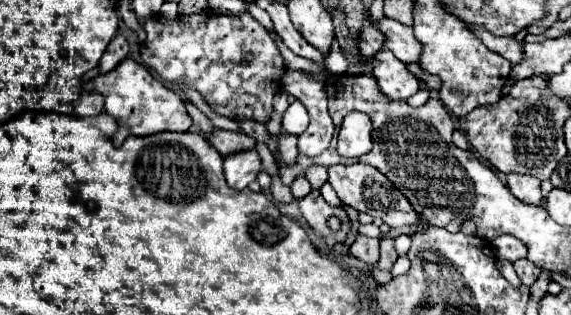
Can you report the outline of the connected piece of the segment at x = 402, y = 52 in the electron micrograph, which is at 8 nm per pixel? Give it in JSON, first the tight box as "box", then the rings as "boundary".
{"box":[377,17,423,63],"boundary":[[[385,17],[381,23],[377,23],[377,29],[387,35],[385,49],[393,51],[395,57],[399,57],[403,63],[419,63],[423,45],[415,39],[411,27],[403,27],[401,23]]]}

